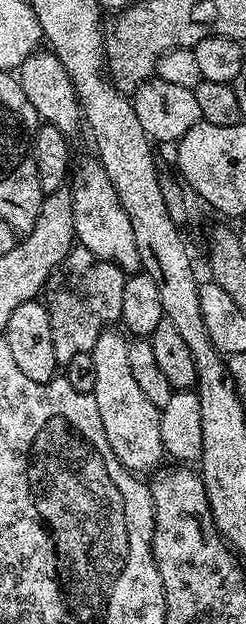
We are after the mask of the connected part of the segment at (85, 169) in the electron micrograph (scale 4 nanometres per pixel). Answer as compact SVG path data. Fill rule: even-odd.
M98 159L78 161L73 172L73 182L69 191L73 202L73 218L75 219L75 239L80 245L93 254L113 262L124 273L134 274L140 271L141 265L137 250L137 241L133 236L133 228L129 224L129 217L122 209L118 200L117 190L106 176Z

